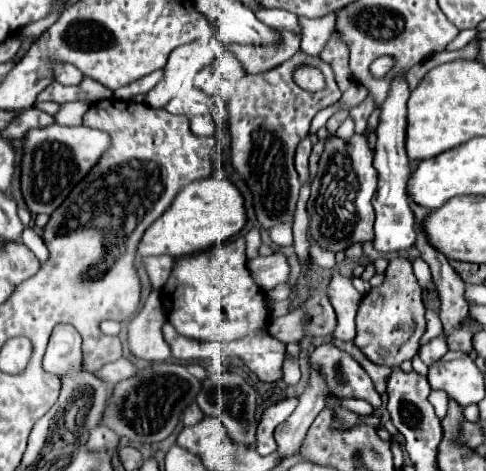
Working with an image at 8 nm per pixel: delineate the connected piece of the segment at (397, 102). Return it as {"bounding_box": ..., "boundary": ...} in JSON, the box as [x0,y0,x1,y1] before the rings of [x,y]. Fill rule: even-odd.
{"bounding_box":[372,77,416,253],"boundary":[[[404,77],[394,79],[392,91],[384,105],[380,105],[380,125],[376,129],[376,153],[374,153],[374,169],[378,171],[378,191],[372,199],[374,211],[376,211],[376,223],[374,223],[374,247],[382,253],[398,253],[404,249],[412,249],[416,241],[414,231],[414,217],[408,207],[408,195],[406,185],[410,179],[408,171],[408,155],[406,155],[406,101],[410,97],[408,83]]]}

